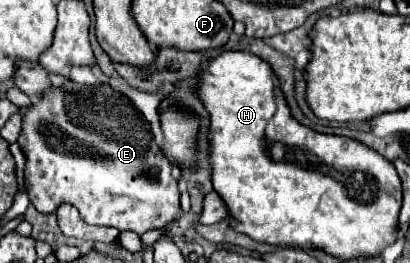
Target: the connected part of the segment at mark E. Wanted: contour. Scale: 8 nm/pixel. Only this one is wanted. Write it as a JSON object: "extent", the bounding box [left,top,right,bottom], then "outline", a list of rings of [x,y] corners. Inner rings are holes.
{"extent":[18,80,180,236],"outline":[[[64,80],[60,88],[46,90],[36,104],[24,110],[18,144],[26,156],[26,194],[32,206],[42,214],[56,212],[60,204],[72,204],[78,208],[80,218],[86,224],[112,226],[120,232],[130,230],[138,236],[148,230],[162,230],[176,220],[176,212],[180,210],[180,192],[178,182],[172,176],[172,164],[154,142],[150,124],[142,112],[106,82],[80,86]]]}

